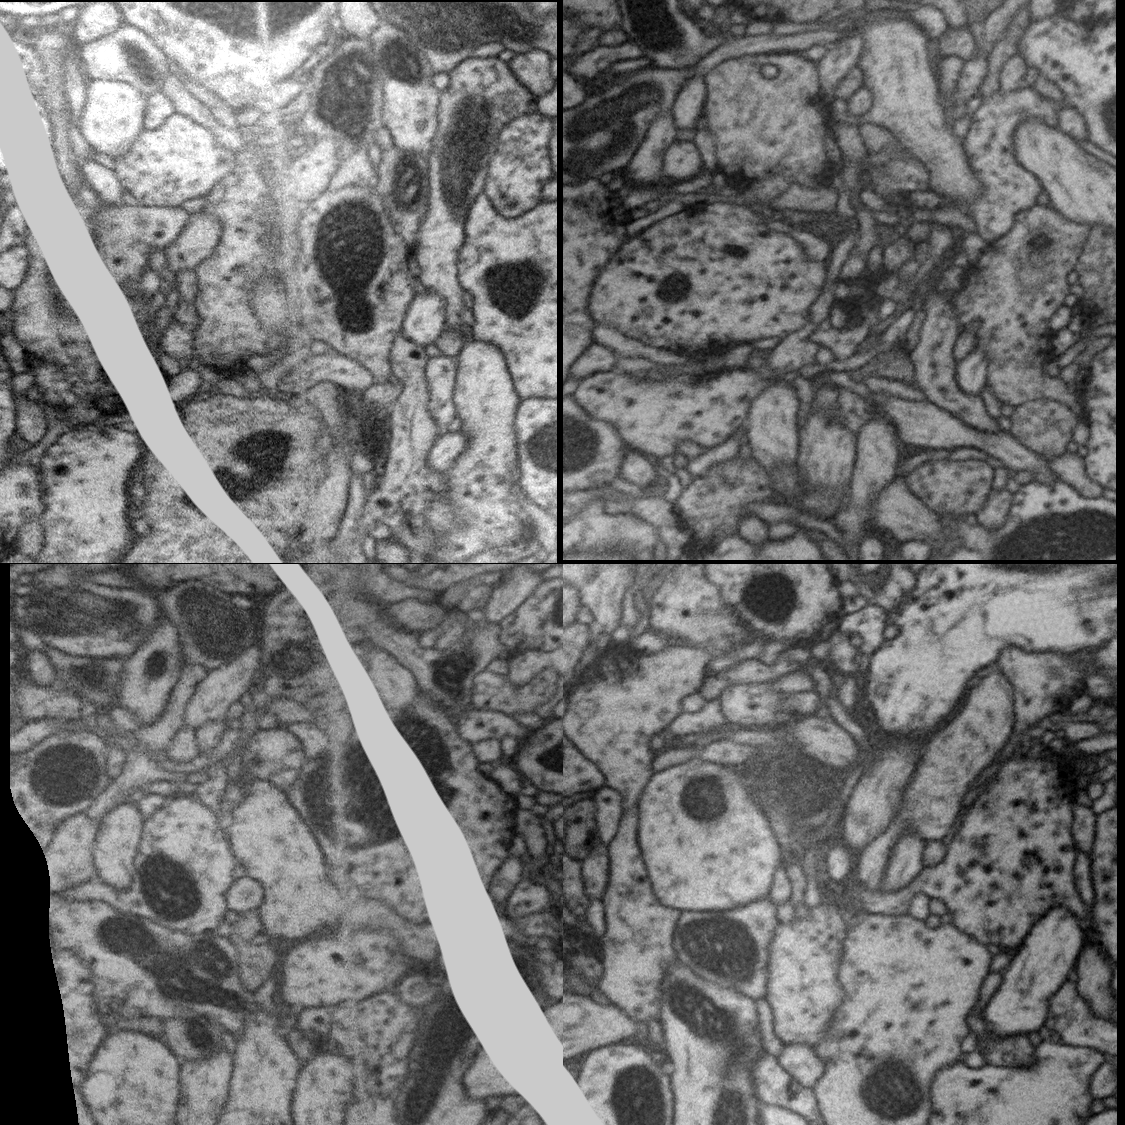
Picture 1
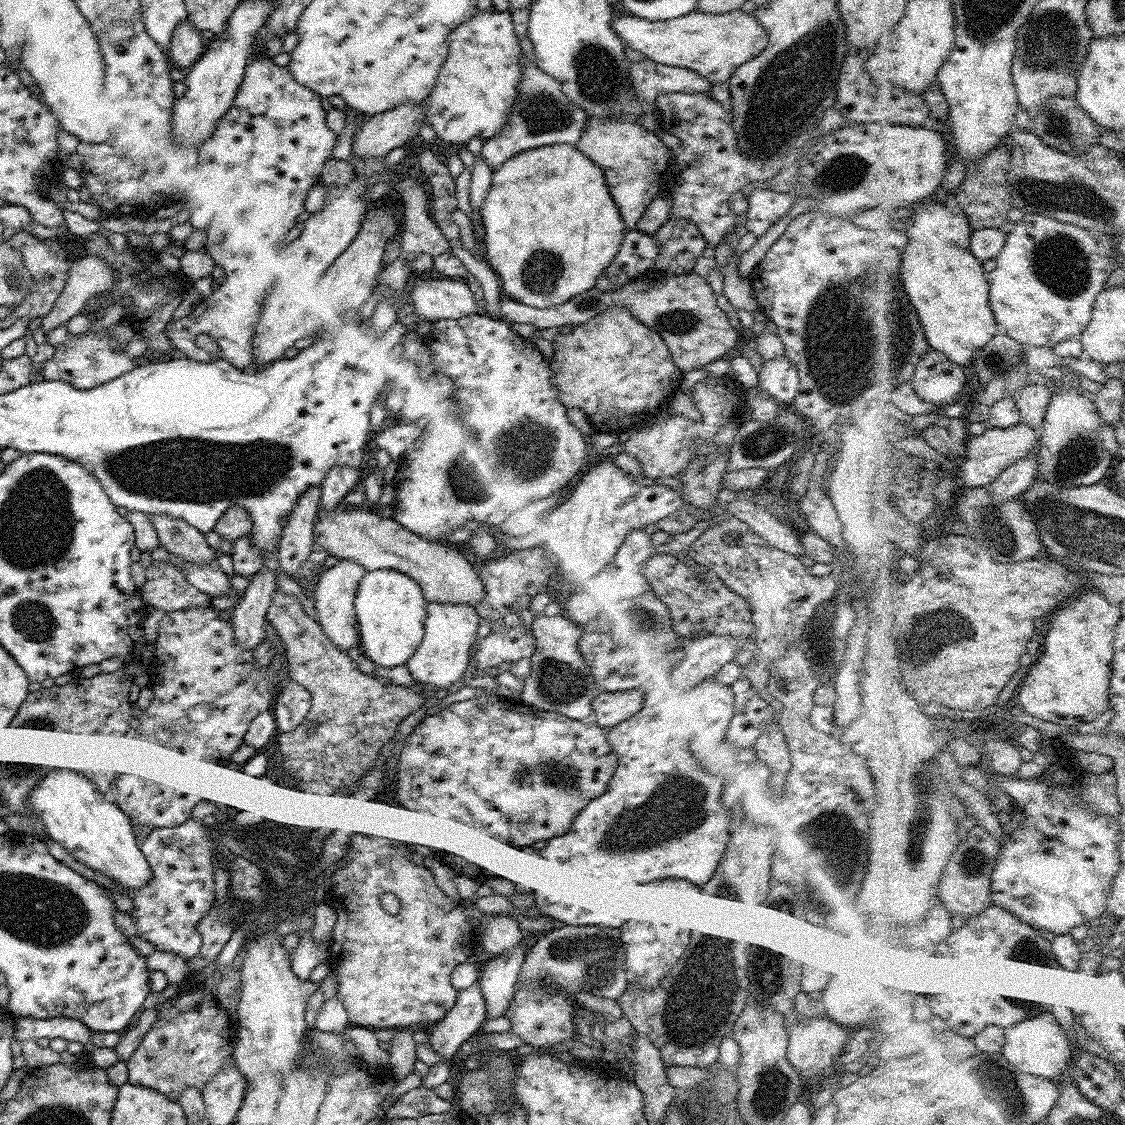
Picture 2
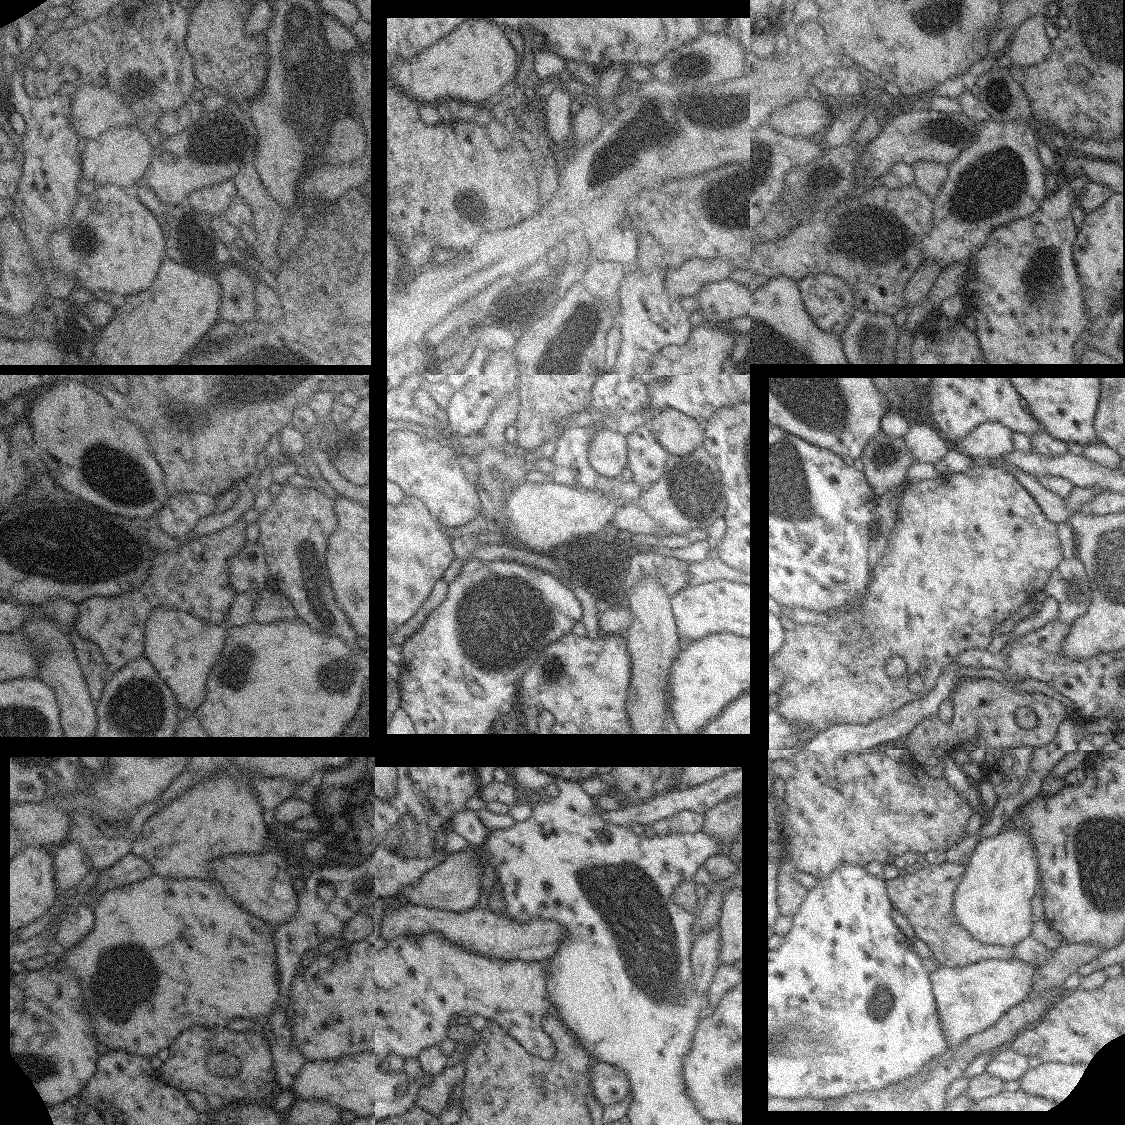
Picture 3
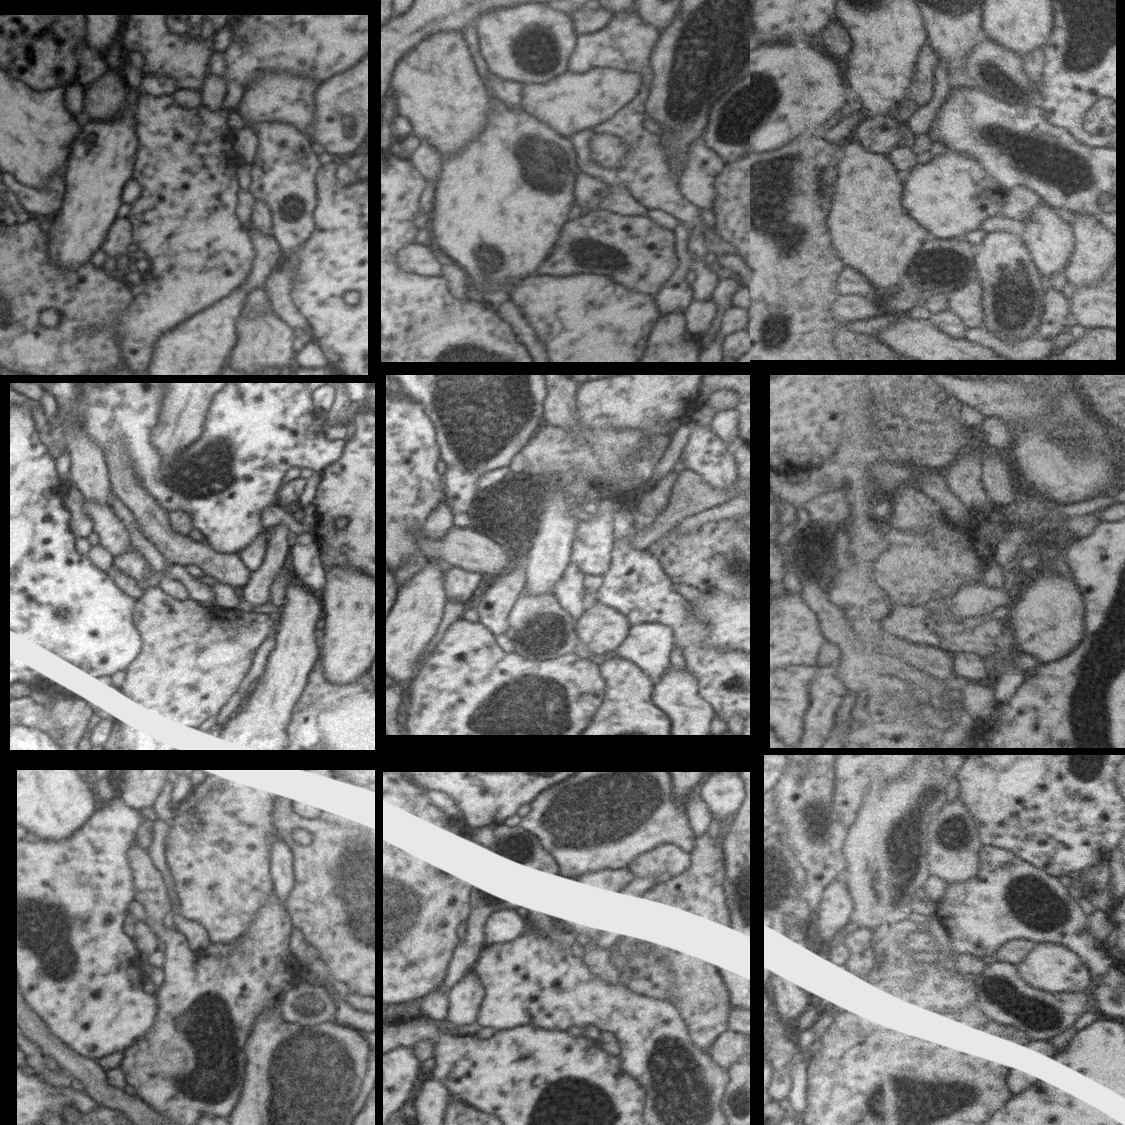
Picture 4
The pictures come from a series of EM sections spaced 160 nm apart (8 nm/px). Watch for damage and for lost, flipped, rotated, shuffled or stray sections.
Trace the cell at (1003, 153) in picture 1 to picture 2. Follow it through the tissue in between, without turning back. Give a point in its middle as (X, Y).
(168, 911)

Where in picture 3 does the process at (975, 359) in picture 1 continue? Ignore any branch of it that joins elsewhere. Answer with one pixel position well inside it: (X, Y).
(620, 979)

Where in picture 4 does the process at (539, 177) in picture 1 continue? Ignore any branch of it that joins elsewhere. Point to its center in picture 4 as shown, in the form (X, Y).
(668, 859)

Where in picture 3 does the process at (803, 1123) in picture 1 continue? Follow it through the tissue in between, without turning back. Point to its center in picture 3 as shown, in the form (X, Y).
(71, 865)

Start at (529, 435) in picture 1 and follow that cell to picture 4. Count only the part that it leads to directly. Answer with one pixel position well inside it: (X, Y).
(595, 539)

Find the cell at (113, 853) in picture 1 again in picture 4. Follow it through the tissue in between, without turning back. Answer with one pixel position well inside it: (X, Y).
(1052, 240)

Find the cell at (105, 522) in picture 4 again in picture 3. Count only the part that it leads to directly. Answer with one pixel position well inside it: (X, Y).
(734, 922)

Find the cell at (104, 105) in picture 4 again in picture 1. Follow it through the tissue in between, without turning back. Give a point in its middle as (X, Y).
(1093, 975)

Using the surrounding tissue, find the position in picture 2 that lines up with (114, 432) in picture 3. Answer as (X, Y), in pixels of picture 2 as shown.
(864, 204)

